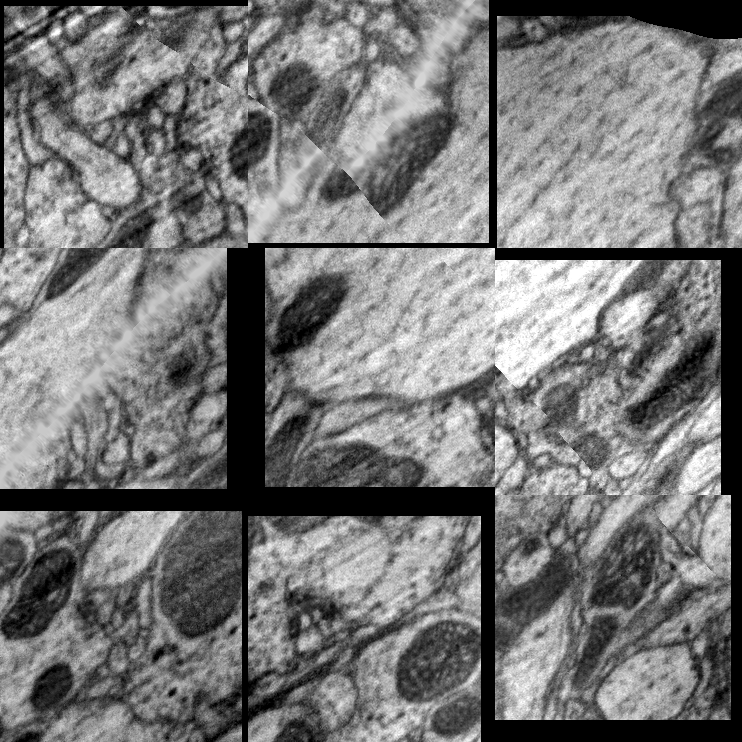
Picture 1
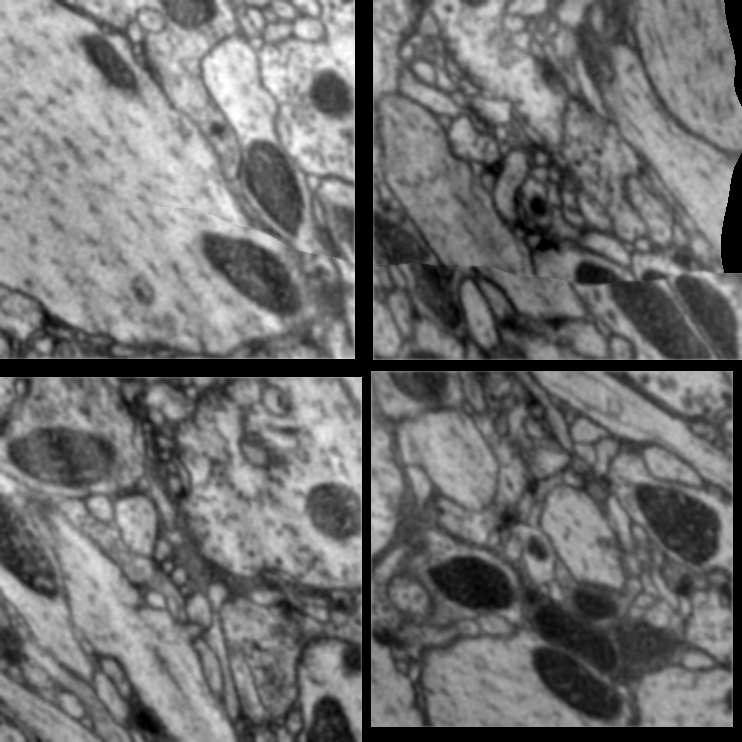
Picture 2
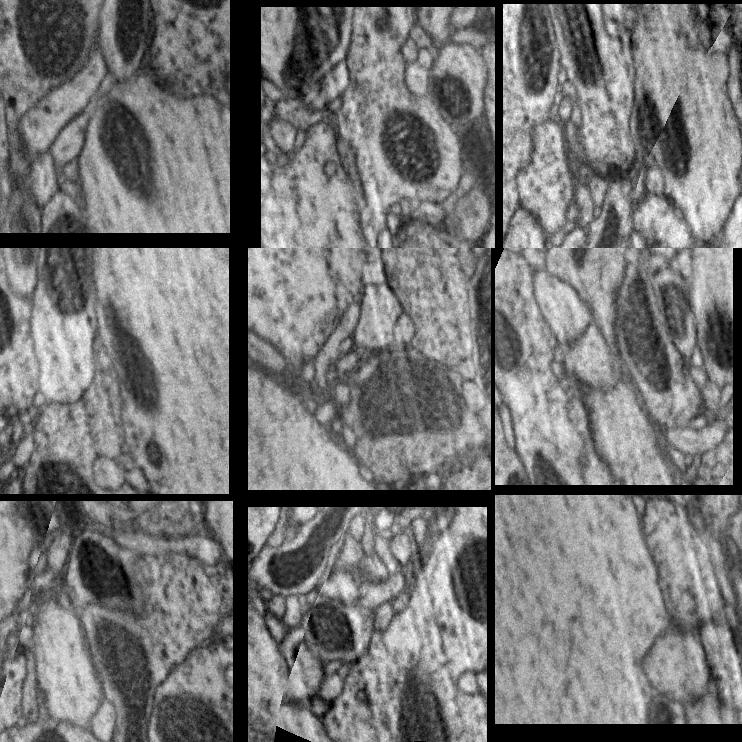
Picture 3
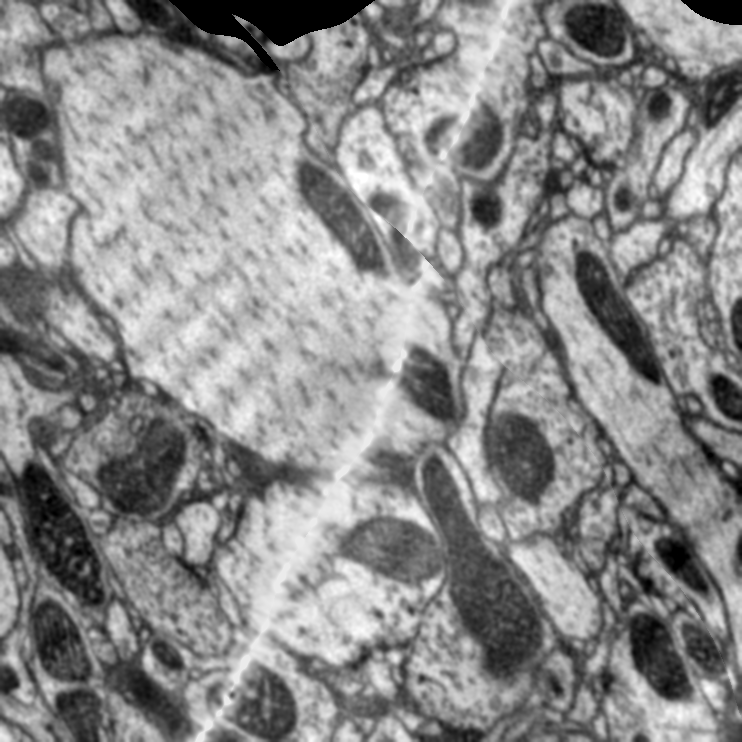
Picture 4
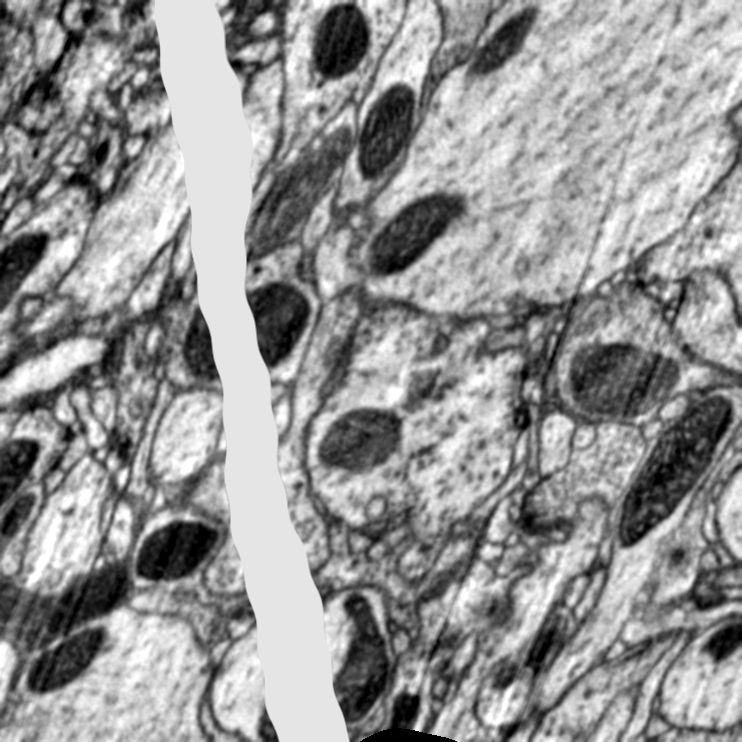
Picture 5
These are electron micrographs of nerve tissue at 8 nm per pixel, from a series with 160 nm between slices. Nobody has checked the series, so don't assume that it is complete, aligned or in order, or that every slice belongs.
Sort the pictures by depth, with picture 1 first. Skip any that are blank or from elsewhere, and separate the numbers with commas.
1, 4, 3, 5, 2

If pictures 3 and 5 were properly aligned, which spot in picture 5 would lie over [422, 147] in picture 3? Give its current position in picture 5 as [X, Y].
[486, 615]

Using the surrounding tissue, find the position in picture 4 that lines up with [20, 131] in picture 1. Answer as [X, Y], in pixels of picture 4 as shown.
[729, 210]

